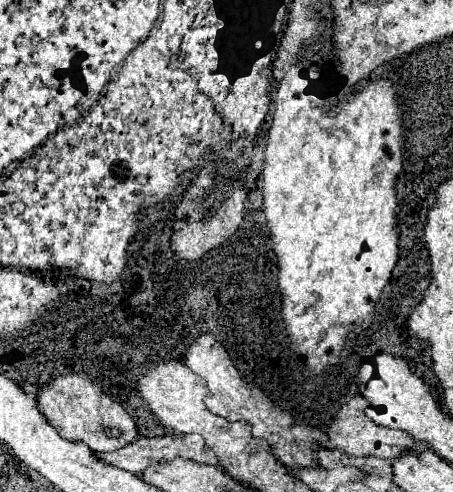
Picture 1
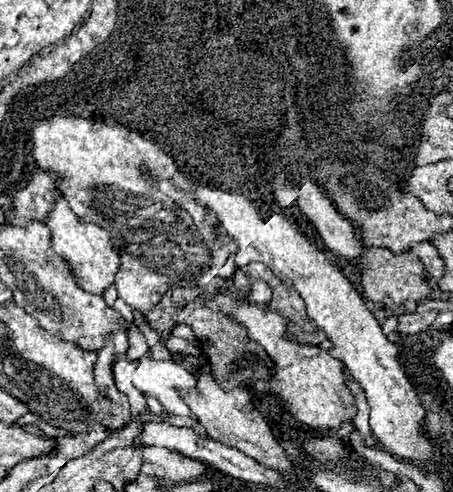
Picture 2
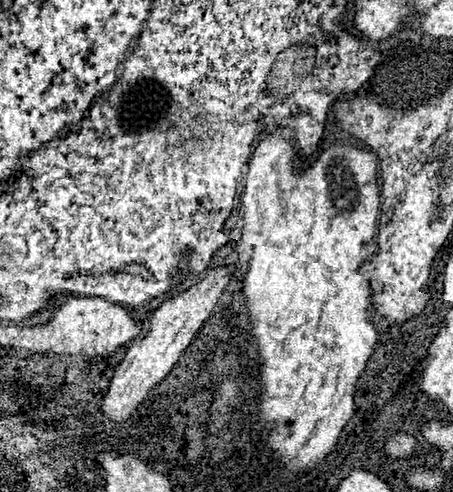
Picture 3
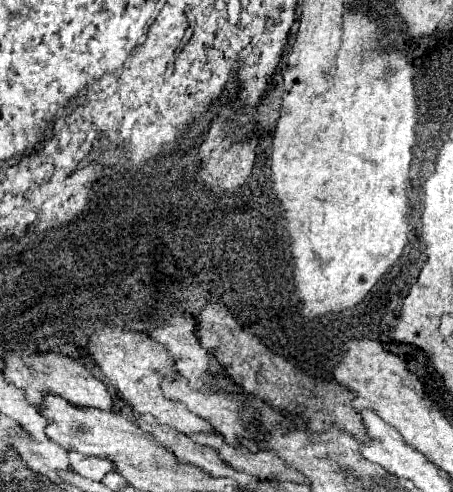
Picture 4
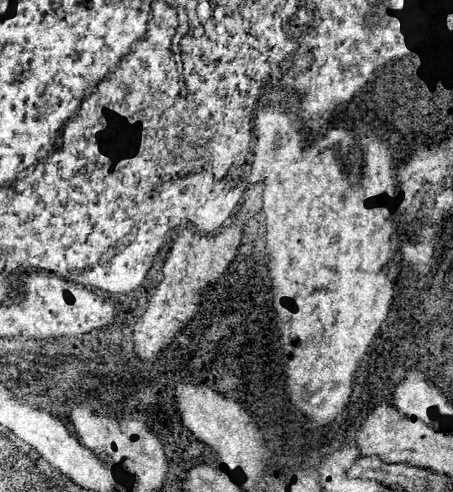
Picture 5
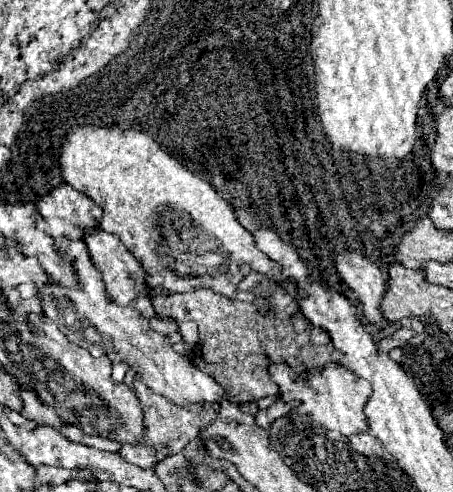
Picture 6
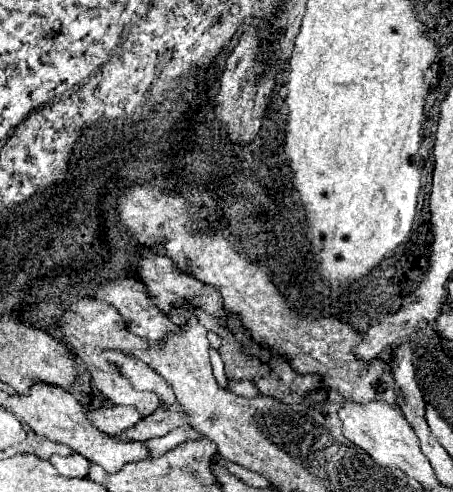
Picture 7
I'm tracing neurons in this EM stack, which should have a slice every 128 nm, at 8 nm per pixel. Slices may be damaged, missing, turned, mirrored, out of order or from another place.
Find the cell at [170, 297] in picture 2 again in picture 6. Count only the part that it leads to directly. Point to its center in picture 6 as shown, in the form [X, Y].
[236, 345]

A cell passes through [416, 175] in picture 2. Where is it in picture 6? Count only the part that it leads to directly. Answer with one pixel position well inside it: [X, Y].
[448, 210]

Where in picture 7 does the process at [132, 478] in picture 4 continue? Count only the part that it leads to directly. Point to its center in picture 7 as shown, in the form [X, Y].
[53, 413]

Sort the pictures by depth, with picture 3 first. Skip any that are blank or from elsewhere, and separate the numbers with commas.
3, 5, 1, 4, 7, 6, 2

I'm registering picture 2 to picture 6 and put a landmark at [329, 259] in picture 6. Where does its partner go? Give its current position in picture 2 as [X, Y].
[334, 253]

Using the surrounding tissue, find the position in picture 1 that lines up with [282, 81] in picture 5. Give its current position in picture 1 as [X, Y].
[290, 78]

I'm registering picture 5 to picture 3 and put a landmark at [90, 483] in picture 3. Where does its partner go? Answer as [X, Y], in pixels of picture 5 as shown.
[92, 478]

